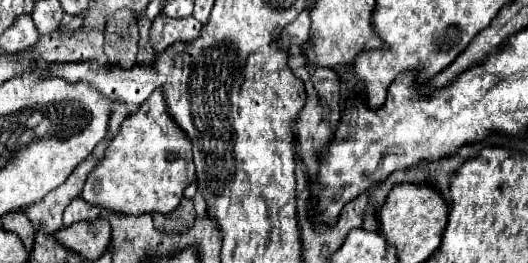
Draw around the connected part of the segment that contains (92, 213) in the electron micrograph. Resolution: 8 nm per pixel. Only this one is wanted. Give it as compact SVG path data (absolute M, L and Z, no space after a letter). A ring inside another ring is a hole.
M74 198L74 200L68 204L66 212L64 212L64 226L76 224L76 222L96 220L96 218L100 218L100 212L102 212L100 206L90 204L90 202L84 202L84 198Z

